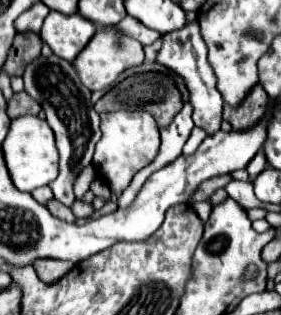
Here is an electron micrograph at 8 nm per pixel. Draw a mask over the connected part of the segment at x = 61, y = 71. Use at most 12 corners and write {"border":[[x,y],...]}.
{"border":[[59,56],[25,66],[25,92],[55,132],[59,176],[75,202],[73,182],[101,138],[91,92]]}

